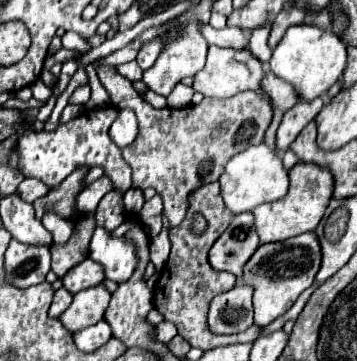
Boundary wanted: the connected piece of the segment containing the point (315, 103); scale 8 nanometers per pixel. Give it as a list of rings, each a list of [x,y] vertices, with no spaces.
[[[316,98],[312,102],[298,102],[296,106],[292,106],[284,114],[284,118],[278,126],[278,132],[276,132],[278,150],[282,150],[282,152],[288,150],[290,142],[294,142],[294,138],[300,134],[300,130],[316,118],[316,114],[320,112],[322,106],[324,106],[322,98]]]

